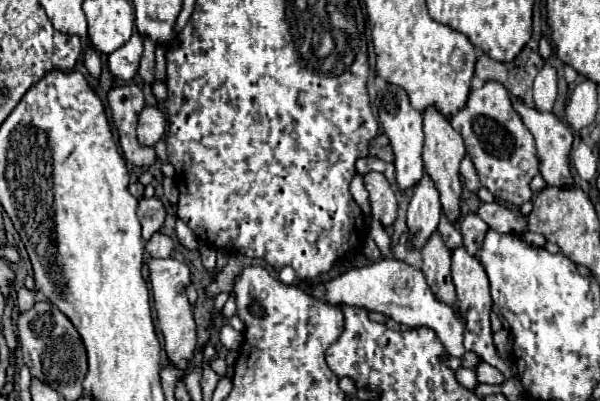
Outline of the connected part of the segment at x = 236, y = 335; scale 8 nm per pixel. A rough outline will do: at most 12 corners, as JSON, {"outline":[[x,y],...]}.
{"outline":[[224,325],[220,341],[228,351],[236,351],[242,333],[232,325]]}

